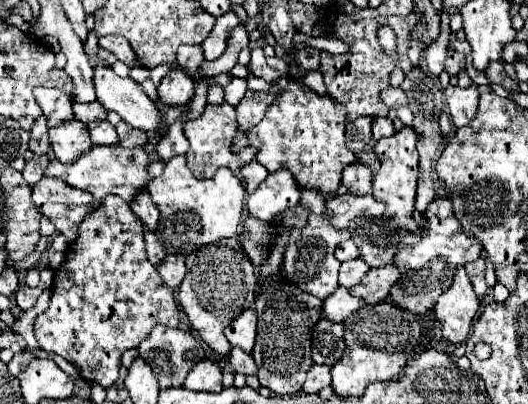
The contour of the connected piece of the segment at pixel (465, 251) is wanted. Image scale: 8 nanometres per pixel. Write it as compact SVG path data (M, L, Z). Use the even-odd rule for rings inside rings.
M447 196L435 198L425 216L429 220L427 228L421 228L419 234L407 234L399 242L399 250L395 254L395 264L401 270L401 280L389 290L389 298L395 306L411 310L415 316L427 312L435 306L437 298L445 288L451 286L453 274L457 266L465 266L481 256L483 246L475 236L467 236L453 214L453 202Z

